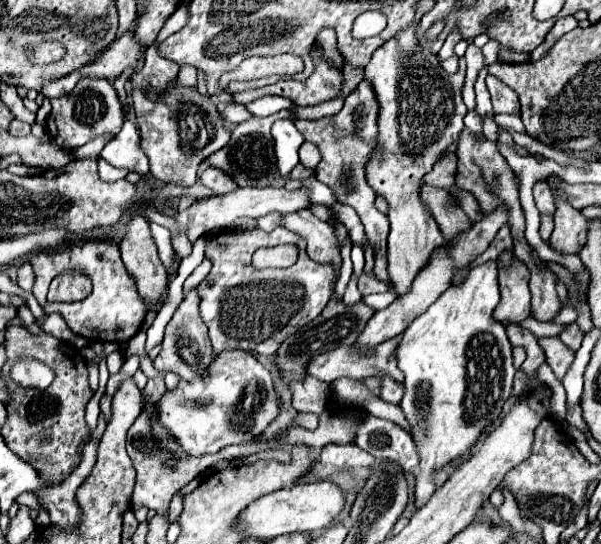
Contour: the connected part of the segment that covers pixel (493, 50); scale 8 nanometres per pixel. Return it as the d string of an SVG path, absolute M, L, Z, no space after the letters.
M491 39L491 41L489 41L485 47L483 47L483 55L485 55L485 67L497 61L497 55L499 55L499 47L501 47L501 43L499 43L497 39Z

